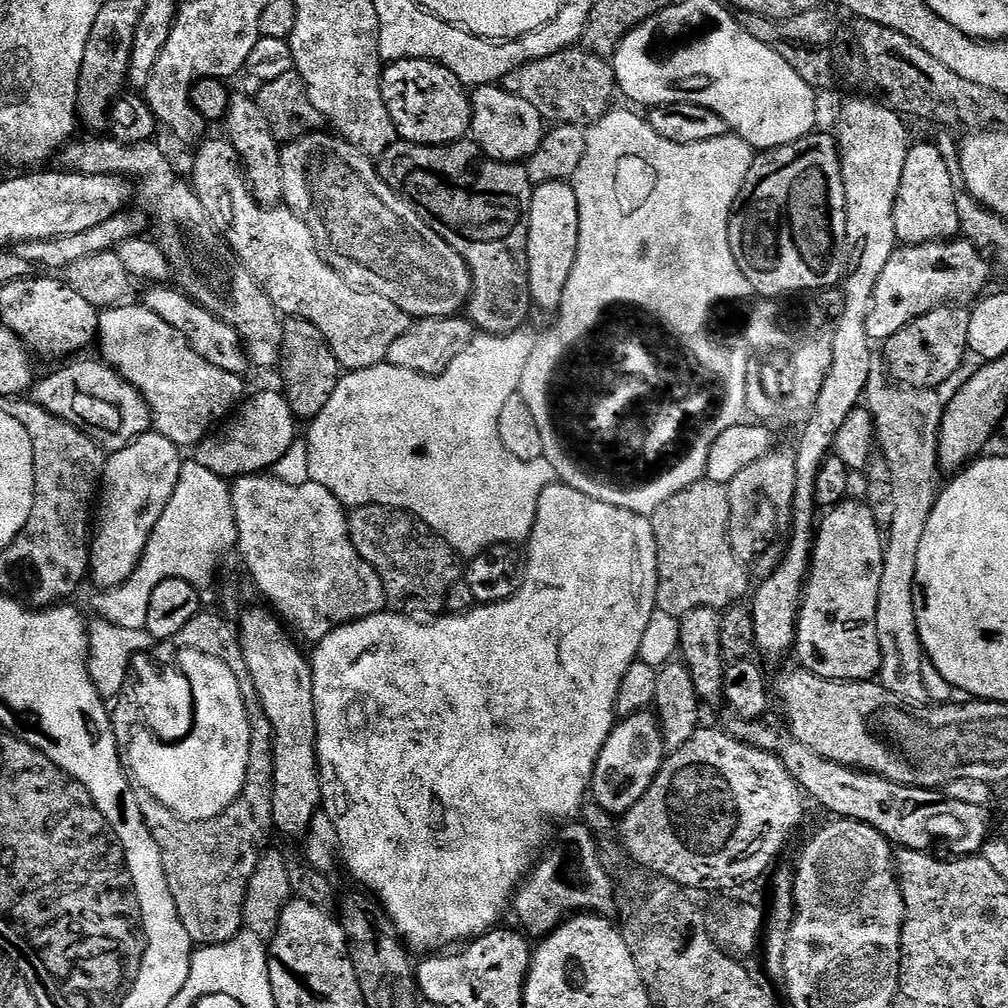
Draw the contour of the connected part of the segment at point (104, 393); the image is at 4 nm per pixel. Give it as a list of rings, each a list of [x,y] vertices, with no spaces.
[[[99,359],[79,360],[65,363],[60,366],[65,368],[49,376],[41,375],[30,389],[30,400],[54,418],[60,418],[62,422],[82,430],[105,453],[122,450],[137,436],[149,431],[152,413],[148,410],[148,403],[113,368]]]

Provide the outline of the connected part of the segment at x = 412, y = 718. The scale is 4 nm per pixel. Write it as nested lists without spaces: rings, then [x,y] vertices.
[[[553,482],[553,483],[552,483],[552,484],[551,484],[551,485],[550,485],[550,486],[546,486],[546,490],[542,490],[542,494],[541,494],[541,495],[540,495],[540,497],[539,497],[539,498],[538,498],[538,510],[537,510],[537,511],[536,511],[536,521],[535,521],[535,522],[534,522],[534,526],[533,526],[533,527],[532,527],[532,534],[531,534],[531,536],[529,536],[529,537],[528,537],[528,539],[527,539],[527,541],[526,541],[526,547],[528,547],[528,564],[527,564],[527,560],[526,560],[526,567],[525,567],[525,568],[524,568],[524,569],[523,569],[523,572],[522,572],[522,579],[521,579],[521,581],[520,581],[520,586],[519,586],[519,588],[517,588],[517,590],[516,590],[516,593],[515,593],[515,594],[514,594],[514,595],[512,595],[512,596],[511,596],[511,597],[510,597],[510,598],[509,598],[509,600],[499,600],[499,601],[498,601],[498,602],[497,602],[497,604],[480,604],[480,605],[479,605],[479,606],[477,606],[477,607],[474,607],[474,608],[471,608],[471,610],[469,610],[469,611],[468,611],[468,612],[463,612],[463,613],[462,613],[462,614],[458,614],[458,615],[457,615],[457,616],[454,616],[454,615],[451,615],[451,614],[440,614],[440,615],[437,615],[437,616],[436,616],[436,617],[435,617],[435,618],[432,618],[432,619],[429,619],[429,620],[432,620],[432,621],[430,621],[430,622],[429,622],[429,624],[419,624],[419,622],[418,622],[418,621],[416,621],[416,620],[419,620],[419,619],[416,619],[416,618],[413,618],[413,617],[412,617],[412,616],[411,616],[411,615],[408,615],[408,614],[397,614],[397,613],[396,613],[396,612],[395,612],[395,611],[392,611],[392,610],[385,610],[385,611],[382,611],[382,612],[375,612],[375,613],[374,613],[374,614],[373,614],[373,615],[372,615],[372,616],[367,616],[367,617],[366,617],[366,618],[362,618],[362,619],[361,619],[361,620],[354,620],[354,621],[352,621],[352,623],[351,623],[351,624],[343,624],[343,625],[342,625],[342,626],[338,626],[338,627],[337,627],[337,628],[335,628],[335,629],[334,629],[334,630],[330,630],[330,634],[326,634],[326,638],[322,638],[322,639],[321,639],[321,640],[320,640],[320,641],[318,641],[318,643],[317,643],[317,644],[316,644],[316,645],[315,645],[315,647],[313,647],[313,648],[316,648],[316,649],[314,649],[314,650],[313,650],[313,652],[310,652],[310,663],[311,663],[311,666],[312,666],[312,685],[313,685],[313,686],[314,686],[314,718],[315,718],[315,719],[316,719],[316,761],[317,761],[317,762],[318,762],[318,766],[319,766],[319,767],[320,767],[320,798],[321,798],[321,801],[322,801],[322,810],[323,810],[323,812],[325,812],[325,814],[326,814],[326,815],[328,815],[328,817],[329,817],[329,818],[330,818],[330,822],[334,822],[334,830],[335,830],[335,831],[336,831],[336,833],[337,833],[337,834],[338,834],[338,842],[339,842],[339,843],[340,843],[340,854],[339,854],[339,859],[340,859],[340,860],[341,860],[341,861],[342,861],[342,864],[345,864],[345,866],[346,866],[346,867],[348,867],[348,872],[349,872],[349,874],[350,874],[350,875],[352,875],[352,876],[353,876],[353,878],[354,878],[354,879],[356,879],[356,880],[357,880],[357,882],[358,882],[358,883],[360,883],[360,884],[361,884],[361,886],[362,886],[362,887],[364,887],[364,888],[369,888],[369,890],[368,890],[368,889],[364,889],[364,890],[367,890],[367,891],[368,891],[368,892],[369,892],[369,893],[371,893],[371,895],[372,895],[372,896],[373,896],[373,897],[375,897],[375,899],[376,899],[376,900],[377,900],[377,901],[378,901],[378,904],[379,904],[379,907],[380,907],[380,908],[381,908],[381,909],[383,909],[383,911],[384,911],[384,912],[385,912],[385,913],[386,913],[386,915],[387,915],[387,917],[388,917],[388,919],[389,919],[389,920],[391,920],[391,922],[392,922],[392,924],[393,924],[393,926],[395,926],[395,928],[396,928],[396,931],[397,931],[397,933],[398,933],[398,935],[399,935],[399,937],[400,937],[400,939],[401,939],[401,941],[403,941],[403,943],[404,943],[404,944],[405,944],[405,945],[407,945],[407,947],[408,947],[408,948],[409,948],[409,949],[411,949],[411,951],[412,951],[412,952],[413,952],[413,953],[416,953],[416,952],[424,952],[424,953],[420,953],[420,954],[440,954],[440,953],[443,953],[443,952],[444,952],[444,951],[445,951],[445,950],[448,950],[448,949],[451,949],[451,948],[452,948],[452,947],[453,947],[453,946],[460,946],[460,945],[463,945],[463,944],[464,944],[464,943],[465,943],[465,942],[471,942],[471,941],[473,941],[473,940],[475,940],[475,939],[476,939],[476,937],[478,937],[478,936],[484,936],[484,935],[485,935],[485,934],[486,934],[486,933],[488,933],[488,932],[490,932],[490,931],[492,931],[492,929],[493,929],[493,928],[495,928],[495,927],[497,927],[497,925],[499,925],[499,924],[500,924],[500,923],[501,923],[501,921],[503,921],[503,920],[500,920],[500,919],[502,919],[502,918],[503,918],[503,916],[504,916],[504,911],[506,911],[506,910],[507,910],[507,908],[508,908],[508,911],[509,911],[509,908],[510,908],[510,905],[511,905],[511,904],[512,904],[512,903],[513,903],[513,900],[514,900],[514,897],[515,897],[515,895],[516,895],[516,893],[517,893],[517,891],[518,891],[518,889],[519,889],[519,887],[520,887],[520,885],[521,885],[521,884],[523,884],[523,883],[524,883],[524,881],[525,881],[525,879],[526,879],[526,877],[527,877],[527,875],[528,875],[528,873],[529,873],[529,872],[531,872],[531,871],[532,871],[532,869],[533,869],[533,867],[534,867],[534,865],[535,865],[535,864],[536,864],[536,863],[537,863],[537,861],[539,861],[539,860],[540,860],[540,859],[541,859],[541,856],[542,856],[542,853],[540,853],[540,851],[542,851],[542,850],[543,850],[543,848],[544,848],[544,839],[546,839],[546,838],[547,838],[547,836],[548,836],[548,835],[550,835],[550,834],[551,834],[551,832],[552,832],[552,824],[557,824],[557,826],[563,826],[563,825],[565,825],[565,824],[567,824],[567,823],[569,823],[569,822],[572,822],[572,821],[575,821],[575,820],[576,820],[576,819],[577,819],[577,817],[579,817],[579,816],[580,816],[580,815],[581,815],[581,812],[582,812],[582,809],[583,809],[583,807],[584,807],[584,805],[585,805],[585,803],[586,803],[586,801],[587,801],[587,800],[588,800],[588,799],[589,799],[589,796],[590,796],[590,789],[591,789],[591,787],[592,787],[592,775],[593,775],[593,774],[594,774],[594,766],[595,766],[595,765],[596,765],[596,763],[597,763],[597,762],[598,762],[598,754],[602,754],[602,746],[606,746],[606,738],[610,738],[610,734],[611,734],[611,733],[612,733],[612,729],[613,729],[613,728],[615,728],[615,727],[616,727],[616,725],[617,725],[617,723],[618,723],[618,717],[617,717],[617,714],[616,714],[616,699],[617,699],[617,698],[618,698],[618,686],[622,686],[622,678],[623,678],[623,677],[624,677],[624,675],[626,675],[626,670],[630,670],[630,666],[631,666],[631,665],[632,665],[632,664],[635,664],[635,663],[636,663],[636,661],[637,661],[637,659],[638,659],[638,657],[639,657],[639,655],[640,655],[640,647],[641,647],[641,646],[642,646],[642,634],[646,634],[646,626],[650,626],[650,618],[651,618],[651,617],[652,617],[652,616],[653,616],[653,614],[654,614],[654,613],[656,613],[656,611],[657,611],[657,610],[658,610],[658,609],[657,609],[657,606],[656,606],[656,595],[657,595],[657,594],[658,594],[658,554],[657,554],[657,553],[656,553],[656,543],[655,543],[655,542],[654,542],[654,530],[653,530],[653,529],[652,529],[652,522],[651,522],[651,519],[649,519],[649,517],[647,517],[647,516],[639,516],[639,515],[638,515],[638,514],[634,514],[634,513],[633,513],[633,512],[631,512],[631,511],[630,511],[630,510],[622,510],[622,509],[621,509],[621,508],[619,508],[619,507],[618,507],[618,506],[606,506],[606,502],[598,502],[598,501],[597,501],[597,500],[595,500],[595,499],[594,499],[594,498],[586,498],[586,494],[578,494],[578,490],[574,490],[574,489],[573,489],[573,488],[571,488],[571,487],[570,487],[570,486],[566,486],[566,485],[565,485],[565,484],[561,484],[561,483],[559,483],[559,482]]]

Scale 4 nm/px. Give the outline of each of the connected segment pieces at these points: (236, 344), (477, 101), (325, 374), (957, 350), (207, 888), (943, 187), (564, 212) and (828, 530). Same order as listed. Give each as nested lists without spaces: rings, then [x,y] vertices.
[[[168,286],[149,287],[147,289],[149,292],[142,297],[144,307],[149,308],[154,314],[158,314],[158,318],[162,318],[162,322],[170,322],[170,326],[174,326],[174,330],[178,330],[178,334],[182,334],[182,338],[186,338],[186,342],[194,350],[194,354],[198,354],[203,360],[210,362],[210,366],[218,366],[218,370],[226,370],[230,374],[243,377],[244,371],[250,368],[250,361],[241,345],[240,335],[225,320],[218,319],[213,312],[209,312],[201,304],[197,304],[179,287],[164,287]]]
[[[483,84],[470,92],[472,102],[471,139],[491,160],[500,160],[503,164],[527,162],[538,150],[546,131],[546,122],[518,94],[510,94],[500,84]]]
[[[288,318],[283,321],[280,333],[280,363],[278,373],[284,383],[282,395],[297,421],[310,422],[322,414],[322,406],[330,402],[330,394],[338,386],[342,369],[330,346],[312,324],[305,320]]]
[[[945,306],[927,312],[914,322],[910,322],[898,334],[894,334],[883,345],[882,359],[890,373],[891,379],[897,385],[907,386],[912,390],[936,390],[939,384],[944,384],[960,368],[964,356],[968,352],[968,312],[960,306]]]
[[[249,771],[244,793],[213,820],[193,822],[170,818],[168,809],[152,802],[145,803],[142,807],[142,818],[162,854],[162,870],[176,903],[178,918],[182,918],[182,926],[186,926],[186,934],[190,934],[193,945],[225,944],[244,928],[244,899],[248,893],[248,879],[254,874],[260,857],[269,847],[268,839],[274,836],[270,776],[267,771],[256,771]]]
[[[913,143],[909,147],[906,164],[902,166],[902,182],[898,186],[898,194],[894,202],[894,230],[896,239],[901,245],[951,240],[960,232],[956,205],[958,184],[954,179],[953,169],[951,172],[948,168],[951,168],[949,161],[944,159],[935,143]]]
[[[559,180],[535,185],[528,211],[528,277],[532,303],[537,309],[559,309],[577,254],[578,198],[574,198],[571,183]]]
[[[851,502],[839,504],[837,508],[831,509],[825,516],[828,517],[821,524],[819,521],[818,531],[814,536],[812,567],[808,569],[808,578],[804,585],[804,598],[800,601],[800,621],[796,623],[794,654],[800,658],[798,660],[799,667],[805,668],[808,672],[813,672],[816,676],[821,676],[827,680],[868,682],[880,671],[880,647],[878,646],[876,615],[878,614],[878,582],[882,582],[882,562],[884,561],[884,545],[886,540],[878,523],[874,520],[874,515],[872,515],[864,502],[859,502],[859,504],[851,504]]]

